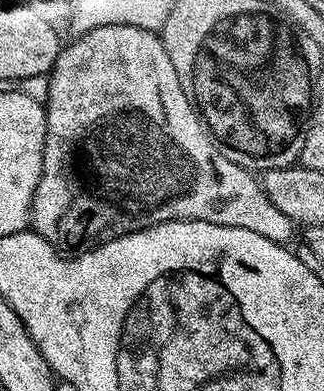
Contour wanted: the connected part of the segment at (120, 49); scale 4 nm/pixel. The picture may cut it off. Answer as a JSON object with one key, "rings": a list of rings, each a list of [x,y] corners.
{"rings":[[[109,24],[108,27],[93,28],[92,31],[78,35],[73,41],[76,42],[71,42],[68,46],[64,45],[60,49],[57,60],[49,70],[51,79],[47,82],[47,98],[45,97],[47,135],[43,145],[43,174],[33,192],[30,229],[56,248],[79,245],[79,247],[90,248],[101,242],[108,242],[110,238],[119,238],[130,230],[144,230],[173,220],[193,220],[209,224],[225,224],[233,228],[249,228],[257,232],[257,236],[265,236],[265,240],[273,240],[280,244],[290,243],[291,229],[293,229],[291,218],[285,216],[285,212],[281,212],[281,208],[277,208],[273,200],[269,200],[269,196],[263,190],[262,181],[252,171],[233,164],[233,160],[228,160],[221,152],[221,148],[217,148],[207,127],[203,125],[198,110],[191,102],[191,97],[187,95],[185,88],[181,88],[181,80],[177,80],[173,60],[169,60],[169,52],[165,52],[165,44],[158,33],[125,24]]]}

